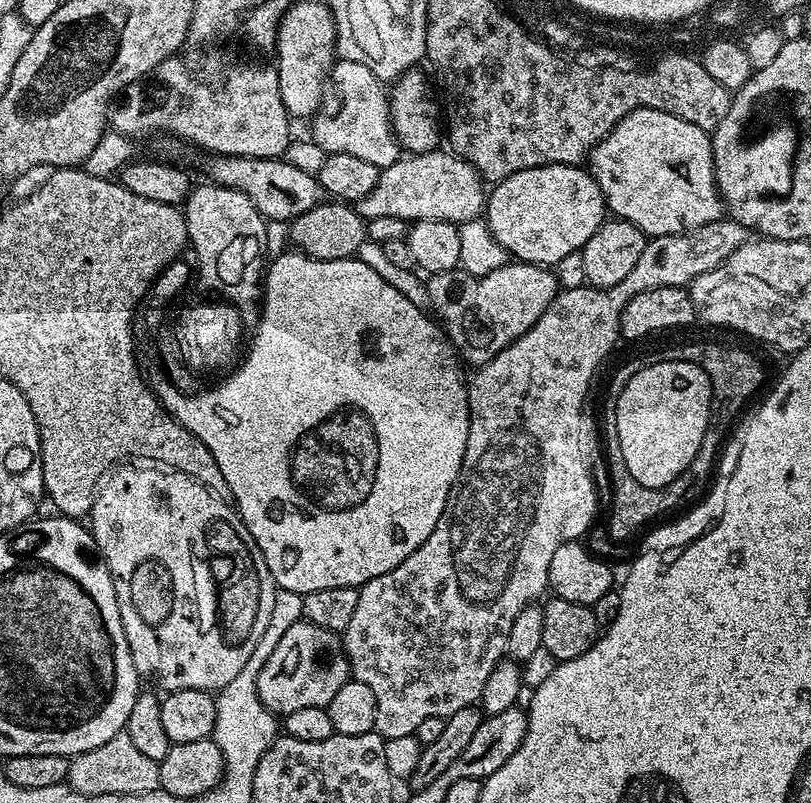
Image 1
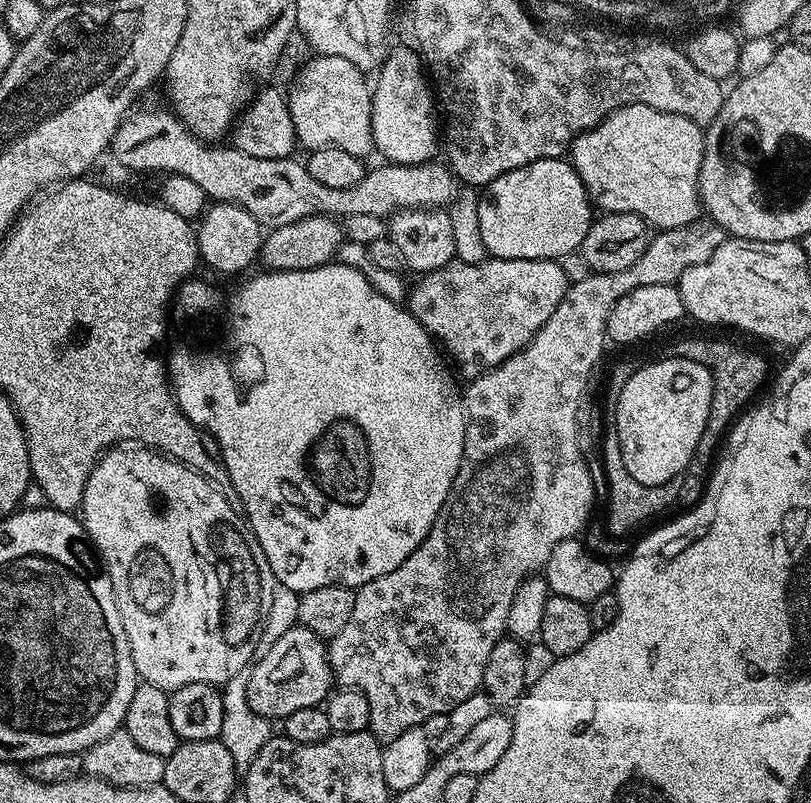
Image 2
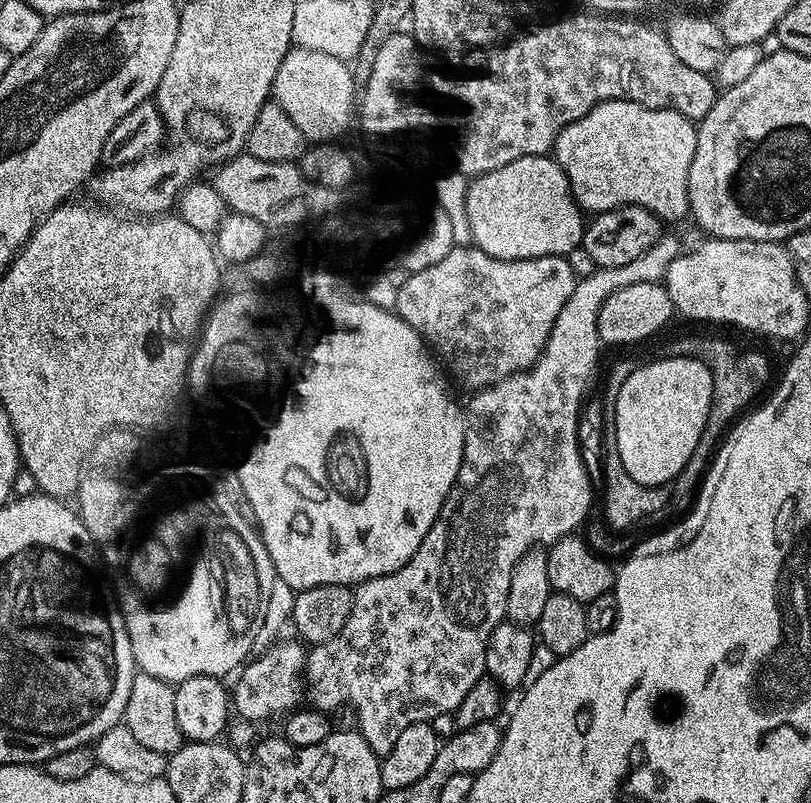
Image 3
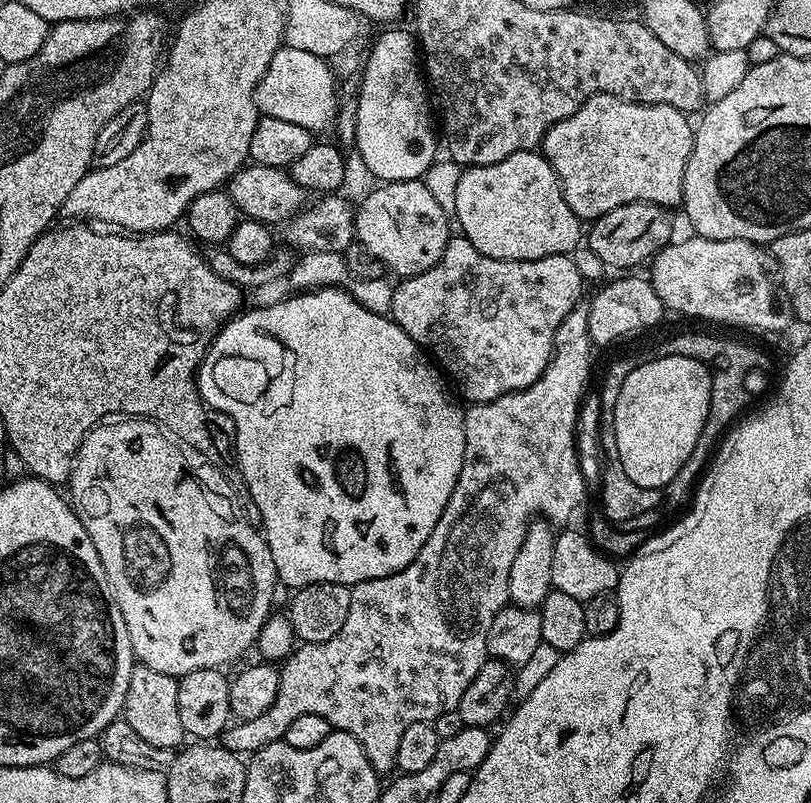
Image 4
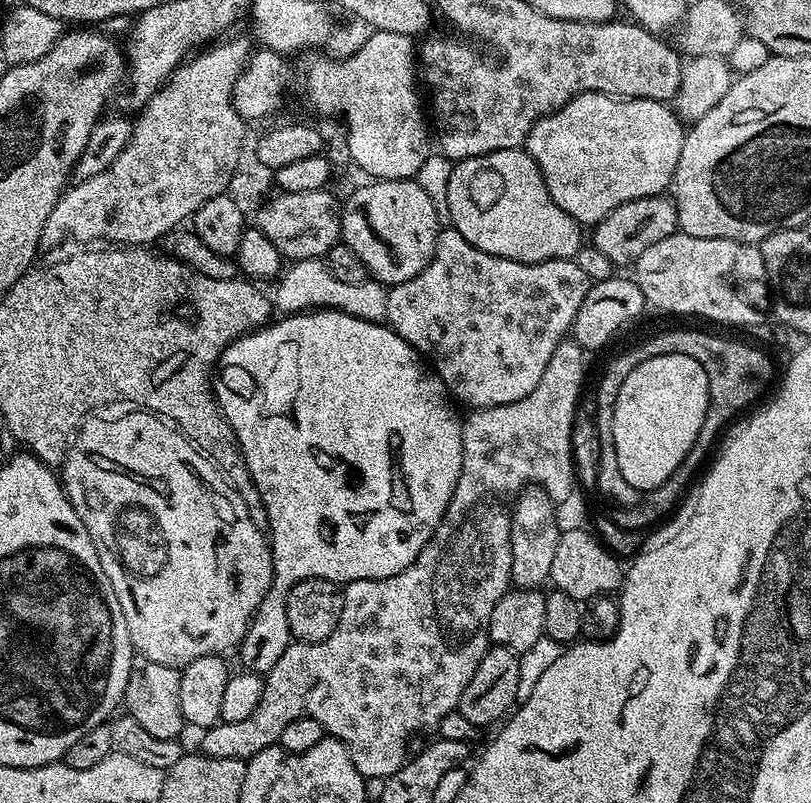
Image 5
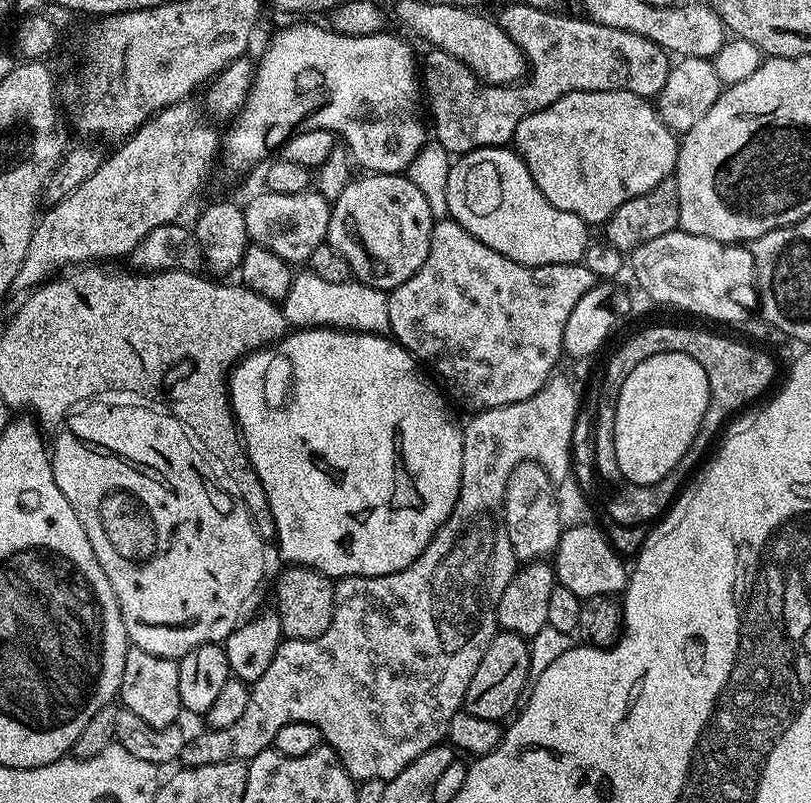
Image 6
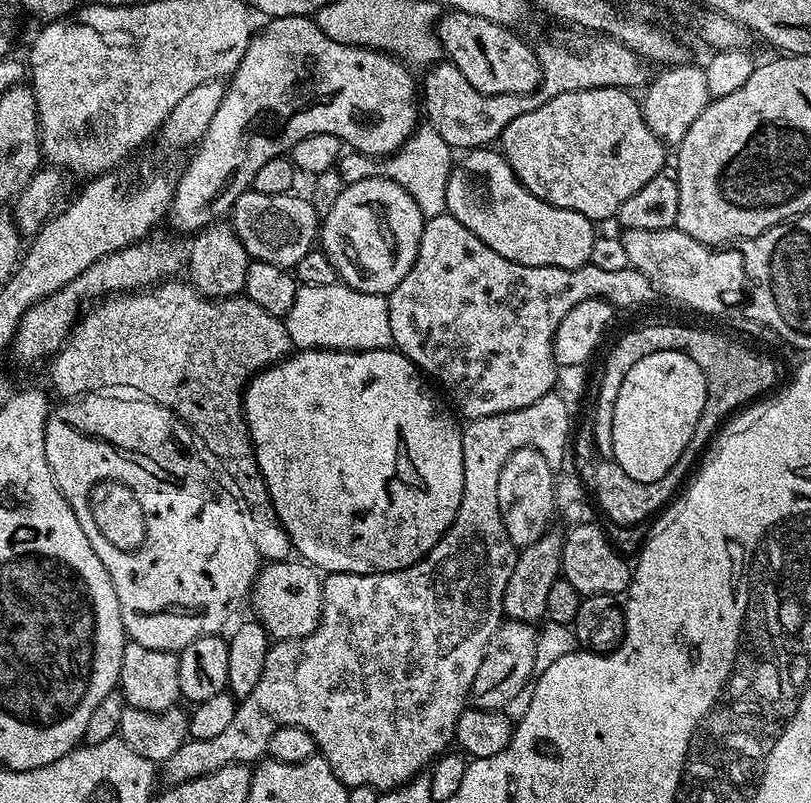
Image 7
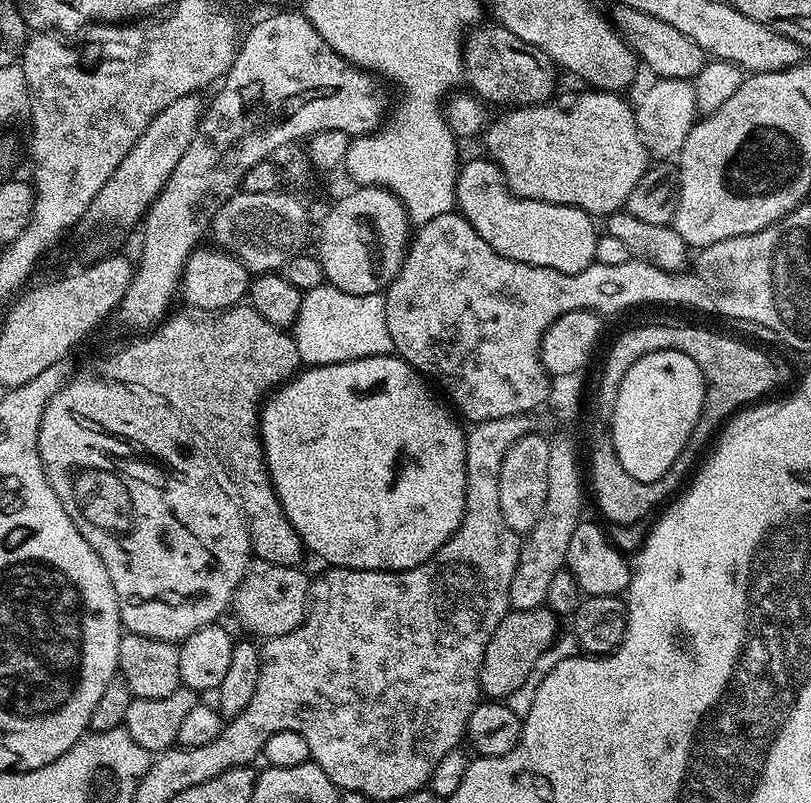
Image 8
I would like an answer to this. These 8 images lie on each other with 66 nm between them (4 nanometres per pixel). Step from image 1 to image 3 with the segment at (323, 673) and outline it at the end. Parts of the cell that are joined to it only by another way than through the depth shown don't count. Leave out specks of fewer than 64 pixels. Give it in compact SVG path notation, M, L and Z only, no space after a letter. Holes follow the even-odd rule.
M295 639L283 640L273 644L271 648L263 649L259 653L260 660L249 659L239 669L235 677L236 685L231 685L230 688L230 704L235 715L236 712L240 715L237 717L241 721L257 722L256 720L268 720L271 716L283 717L301 703L306 648Z

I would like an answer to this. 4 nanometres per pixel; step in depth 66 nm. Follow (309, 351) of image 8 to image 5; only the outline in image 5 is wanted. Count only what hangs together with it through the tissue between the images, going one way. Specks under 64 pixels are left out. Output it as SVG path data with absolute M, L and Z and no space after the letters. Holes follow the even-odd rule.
M320 258L296 260L289 263L281 271L274 287L276 287L274 308L280 314L295 314L322 308L334 308L337 312L345 312L354 318L362 318L363 320L380 322L386 317L388 288L385 285L371 278L357 283L338 282L338 279L334 278L334 274L328 269L327 263Z

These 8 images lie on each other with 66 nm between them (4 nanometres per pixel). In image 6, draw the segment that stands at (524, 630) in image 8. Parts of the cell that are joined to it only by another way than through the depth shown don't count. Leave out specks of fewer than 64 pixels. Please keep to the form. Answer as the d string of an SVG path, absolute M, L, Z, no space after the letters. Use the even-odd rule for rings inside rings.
M497 631L490 646L486 646L486 654L482 654L478 670L474 670L474 678L470 678L470 686L466 686L463 711L497 722L503 721L503 716L513 715L518 705L518 694L522 694L522 686L529 684L532 676L528 645L525 637L513 632Z

